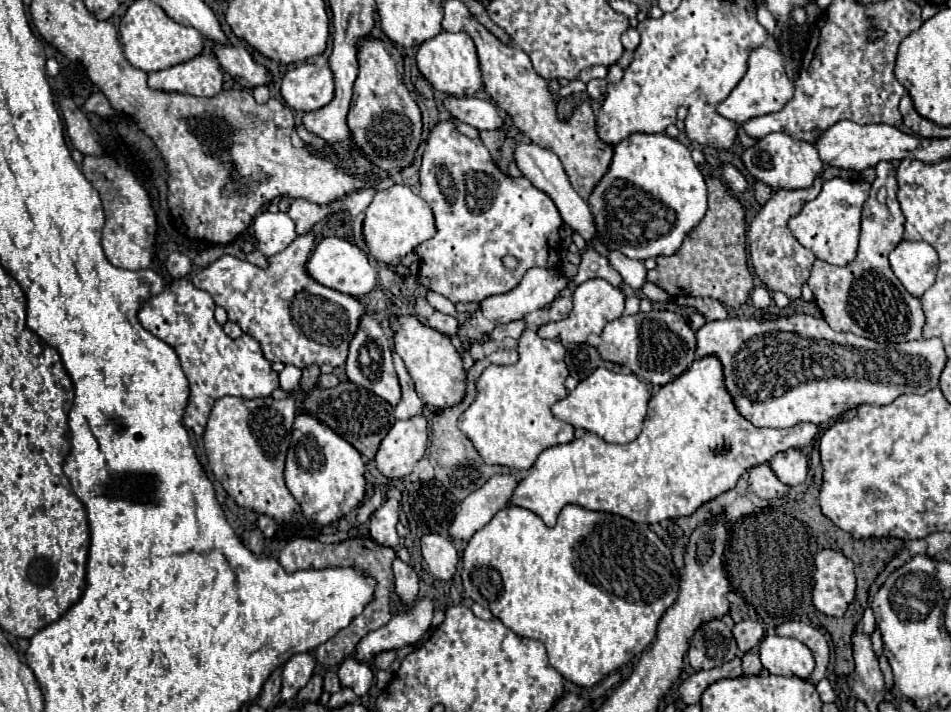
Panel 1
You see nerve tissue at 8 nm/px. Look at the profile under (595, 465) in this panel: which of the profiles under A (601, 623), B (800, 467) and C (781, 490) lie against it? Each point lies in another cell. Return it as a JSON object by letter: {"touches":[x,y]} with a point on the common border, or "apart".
{"A":{"touches":[581,507]},"B":{"touches":[787,449]},"C":{"touches":[758,465]}}

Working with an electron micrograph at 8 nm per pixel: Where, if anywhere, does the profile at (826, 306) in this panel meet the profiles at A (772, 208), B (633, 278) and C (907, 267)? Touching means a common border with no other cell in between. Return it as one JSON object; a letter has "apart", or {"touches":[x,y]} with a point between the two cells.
{"A":{"touches":[810,271]},"B":"apart","C":{"touches":[895,274]}}

